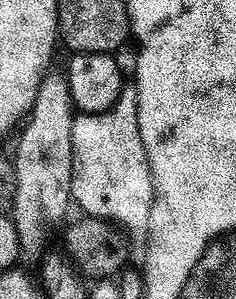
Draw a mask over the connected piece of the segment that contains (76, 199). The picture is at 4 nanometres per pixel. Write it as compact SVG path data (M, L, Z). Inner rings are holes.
M123 84L122 94L118 96L117 103L108 111L103 113L78 113L72 123L72 179L70 180L70 196L75 206L82 208L81 212L87 217L100 217L104 221L109 221L115 226L123 227L127 225L130 233L138 239L145 238L146 228L148 227L148 215L150 208L154 202L154 188L152 187L152 179L150 178L150 168L148 167L148 159L144 155L144 143L140 143L140 127L136 123L136 91L133 84Z

